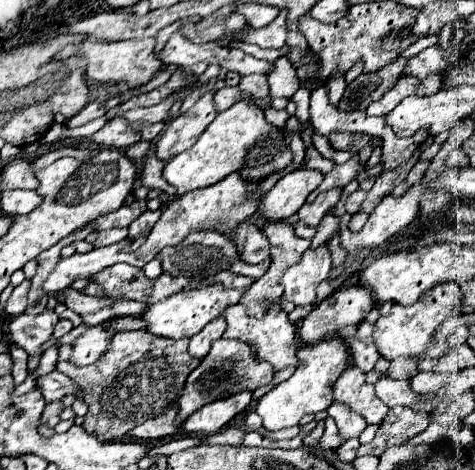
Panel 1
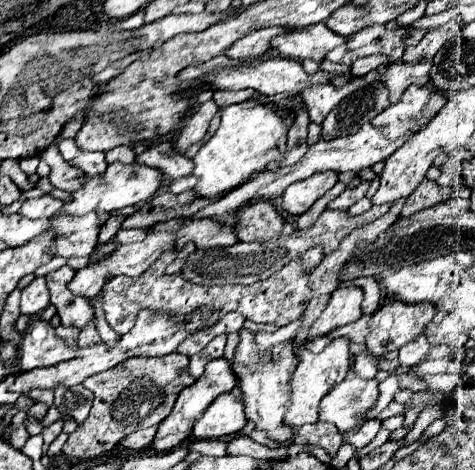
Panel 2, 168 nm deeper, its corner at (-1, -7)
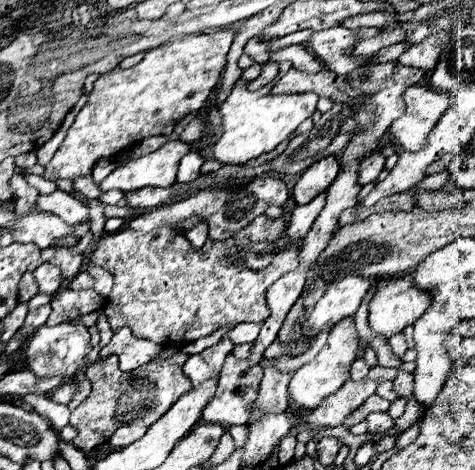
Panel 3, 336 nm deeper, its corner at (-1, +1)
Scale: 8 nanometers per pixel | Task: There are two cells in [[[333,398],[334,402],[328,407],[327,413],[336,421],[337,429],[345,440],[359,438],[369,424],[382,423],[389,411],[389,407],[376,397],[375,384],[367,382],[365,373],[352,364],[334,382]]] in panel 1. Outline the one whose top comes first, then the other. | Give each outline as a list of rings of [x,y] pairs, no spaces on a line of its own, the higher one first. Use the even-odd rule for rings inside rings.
[[[352,364],[334,382],[333,398],[334,402],[360,414],[368,424],[382,423],[389,411],[389,407],[376,397],[375,384],[367,382],[365,373]]]
[[[333,402],[328,407],[327,413],[334,421],[336,421],[337,429],[342,436],[342,439],[348,440],[352,438],[359,438],[362,431],[369,425],[366,419],[362,418],[360,414],[351,412],[345,406]]]

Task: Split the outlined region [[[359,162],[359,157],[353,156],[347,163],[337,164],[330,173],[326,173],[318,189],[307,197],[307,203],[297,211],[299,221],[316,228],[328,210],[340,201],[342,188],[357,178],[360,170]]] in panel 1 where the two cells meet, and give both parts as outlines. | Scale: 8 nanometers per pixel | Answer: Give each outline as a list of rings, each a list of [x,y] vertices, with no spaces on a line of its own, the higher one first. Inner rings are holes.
[[[353,156],[346,163],[337,164],[335,168],[324,175],[324,179],[318,189],[315,189],[309,197],[307,197],[307,202],[314,202],[317,195],[325,193],[325,191],[330,191],[330,189],[343,188],[346,187],[350,181],[357,178],[360,170],[359,157]]]
[[[342,188],[330,189],[330,191],[317,195],[314,202],[302,205],[297,211],[299,221],[303,221],[309,227],[316,228],[324,215],[327,215],[328,210],[340,201],[342,190]]]

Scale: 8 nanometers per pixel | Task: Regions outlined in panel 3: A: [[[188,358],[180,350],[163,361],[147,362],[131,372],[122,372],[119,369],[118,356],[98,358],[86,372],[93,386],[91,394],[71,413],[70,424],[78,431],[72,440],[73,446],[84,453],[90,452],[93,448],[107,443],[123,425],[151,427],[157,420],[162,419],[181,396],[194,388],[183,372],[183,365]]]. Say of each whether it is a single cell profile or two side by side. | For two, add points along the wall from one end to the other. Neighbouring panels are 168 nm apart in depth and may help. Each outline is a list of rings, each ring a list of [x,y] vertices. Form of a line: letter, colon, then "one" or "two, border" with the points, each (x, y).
A: one

